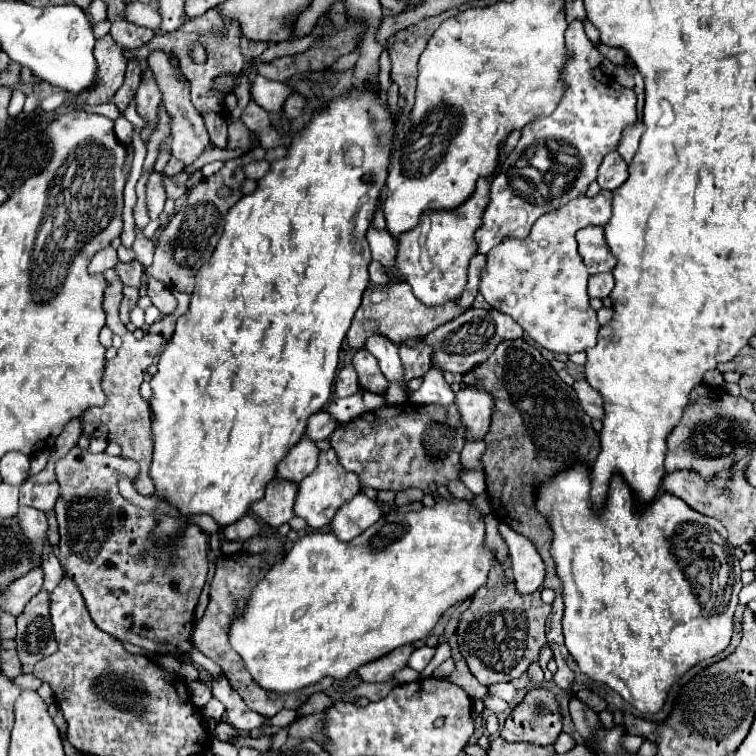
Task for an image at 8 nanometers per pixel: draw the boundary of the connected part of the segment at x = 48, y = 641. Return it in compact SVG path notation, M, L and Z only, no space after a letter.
M42 589L38 595L30 599L22 615L18 617L18 655L24 667L24 673L32 673L34 665L52 655L56 651L56 641L52 635L52 621L50 621L50 607L48 607L50 593Z

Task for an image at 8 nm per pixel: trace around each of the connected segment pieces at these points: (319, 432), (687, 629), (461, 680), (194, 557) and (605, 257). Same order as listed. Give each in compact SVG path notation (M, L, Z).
M318 411L316 415L312 415L308 419L308 429L306 429L306 437L314 439L314 441L322 441L328 439L332 435L332 431L336 431L336 427L340 427L342 423L336 421L328 411Z
M580 463L580 467L568 467L568 471L560 471L560 475L556 475L556 479L552 479L552 483L548 483L548 487L540 487L540 499L536 499L536 509L544 511L544 515L548 515L548 519L552 519L552 531L554 531L552 557L558 567L560 581L564 585L566 611L564 611L562 625L564 625L566 647L568 647L570 655L576 659L580 671L586 673L590 679L606 683L610 689L620 693L624 697L624 701L628 701L640 713L656 713L664 705L668 689L680 675L684 675L692 665L696 665L704 659L710 659L728 647L728 643L732 639L732 617L734 617L734 609L738 605L738 593L742 589L740 561L734 555L734 545L730 545L728 531L724 529L724 525L718 519L700 515L698 511L688 507L680 497L676 497L672 493L660 493L650 503L640 505L638 499L634 497L634 491L630 491L628 483L624 483L624 477L614 475L608 495L606 495L606 501L604 501L604 507L596 509L590 499L590 489L592 489L590 467L584 467L584 463Z
M454 633L448 641L451 647L452 659L456 661L456 671L450 675L450 681L456 683L456 685L460 685L472 699L482 699L488 693L488 689L484 685L480 685L476 681L476 677L470 673L468 665L464 663L464 657L460 655L457 639L458 636Z
M78 445L56 463L56 475L60 483L60 499L56 503L56 515L60 525L60 565L64 575L70 577L78 591L82 593L86 607L90 611L92 621L106 633L118 637L120 641L128 641L132 645L144 647L146 651L174 653L180 659L188 657L192 647L190 635L194 627L194 607L200 599L202 587L206 585L208 575L208 539L206 533L198 525L188 525L184 539L176 547L176 565L172 567L152 567L142 561L144 539L156 529L156 519L150 511L138 509L130 505L118 491L118 477L138 475L138 463L112 457L108 453L92 455L88 449L80 449Z
M590 225L580 229L576 233L576 241L578 241L578 251L590 275L612 271L612 267L616 267L616 257L606 249L602 227Z

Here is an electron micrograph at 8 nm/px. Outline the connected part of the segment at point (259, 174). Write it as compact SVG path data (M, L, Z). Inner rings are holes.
M254 161L254 163L244 165L244 173L250 179L262 179L268 173L268 169L270 169L268 161Z

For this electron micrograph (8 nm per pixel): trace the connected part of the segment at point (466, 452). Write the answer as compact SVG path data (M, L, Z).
M483 440L476 442L467 441L462 449L462 466L468 470L483 470L481 456L486 450Z

